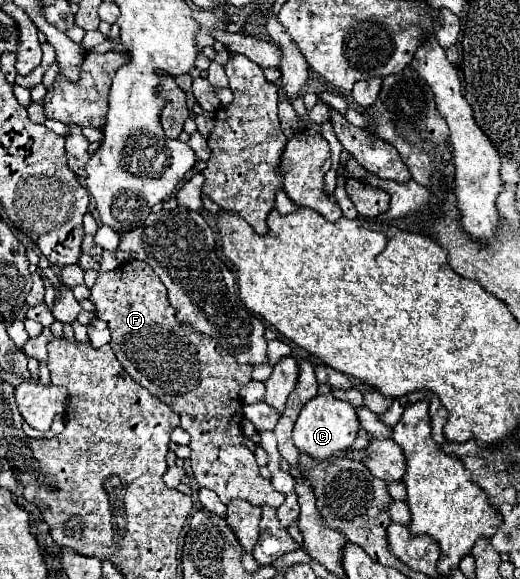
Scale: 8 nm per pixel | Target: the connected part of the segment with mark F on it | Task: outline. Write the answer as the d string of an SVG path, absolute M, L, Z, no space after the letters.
M128 261L118 265L110 273L100 273L94 287L90 289L90 301L96 305L98 317L108 325L112 333L110 347L116 353L118 361L126 369L126 373L138 381L142 387L150 389L156 397L168 403L174 411L180 413L180 427L190 435L190 449L192 449L192 473L200 487L216 491L222 503L232 499L246 499L252 505L270 505L278 507L284 501L284 493L278 493L270 481L266 481L256 465L256 457L244 447L244 435L240 433L240 419L242 419L242 401L238 391L250 381L250 373L254 367L238 365L234 357L230 357L218 341L208 335L196 333L190 327L182 327L176 319L174 307L168 303L166 287L160 277L146 265L144 261Z

